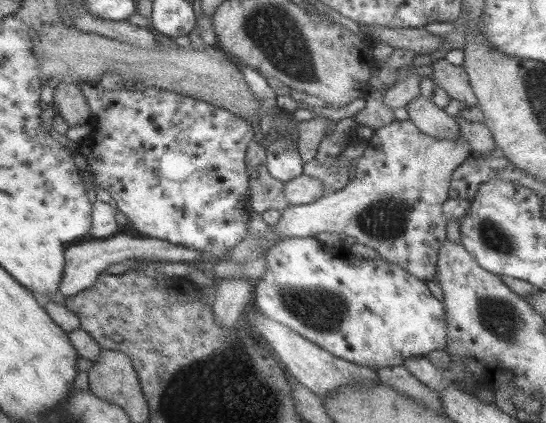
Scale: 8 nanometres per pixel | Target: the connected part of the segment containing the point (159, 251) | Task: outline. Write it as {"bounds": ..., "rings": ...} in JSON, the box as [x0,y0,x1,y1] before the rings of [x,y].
{"bounds":[57,232,201,296],"rings":[[[122,232],[104,238],[95,239],[80,244],[66,244],[64,247],[64,266],[63,276],[57,284],[57,290],[64,296],[73,296],[76,292],[81,292],[89,288],[101,274],[111,264],[123,263],[130,258],[138,260],[145,258],[149,261],[167,261],[167,262],[184,262],[191,263],[201,258],[201,254],[191,248],[185,248],[181,245],[171,244],[170,242],[145,236],[133,237]]]}

